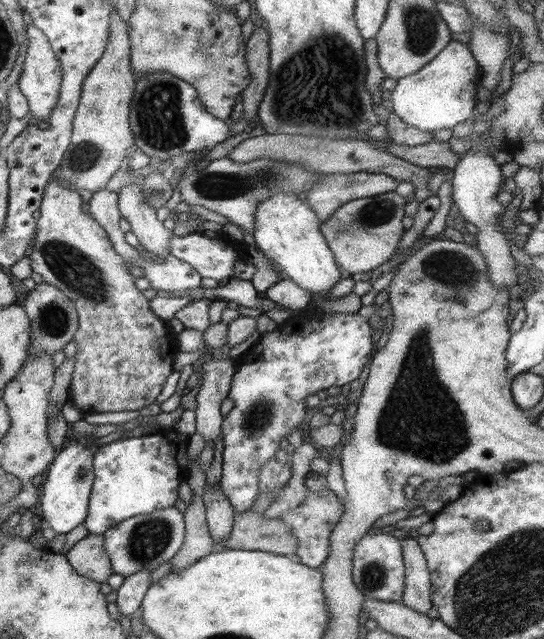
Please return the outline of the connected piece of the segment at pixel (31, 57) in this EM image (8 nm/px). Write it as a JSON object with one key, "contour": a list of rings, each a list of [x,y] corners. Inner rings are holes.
{"contour":[[[25,24],[25,32],[27,32],[27,50],[25,50],[25,60],[19,74],[20,91],[26,96],[30,113],[34,116],[34,121],[48,120],[51,110],[55,108],[57,99],[59,98],[61,83],[62,83],[62,66],[51,43],[48,41],[47,35],[39,30],[34,24]]]}

